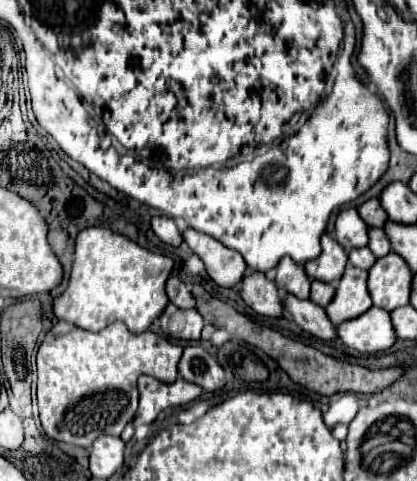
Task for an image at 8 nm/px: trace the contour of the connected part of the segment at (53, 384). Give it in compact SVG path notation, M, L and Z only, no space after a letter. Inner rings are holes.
M57 321L37 351L37 401L41 425L47 437L89 449L91 443L103 433L121 435L123 427L137 411L137 377L151 375L163 383L173 383L177 379L177 363L181 353L183 349L169 343L165 337L153 331L135 335L121 321L115 321L97 333Z

